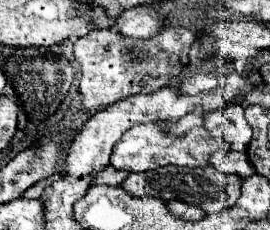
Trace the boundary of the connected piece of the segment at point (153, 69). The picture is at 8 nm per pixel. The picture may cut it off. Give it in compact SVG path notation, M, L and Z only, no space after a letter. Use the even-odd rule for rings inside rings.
M168 26L160 34L148 40L132 40L118 36L112 30L94 30L90 36L78 38L74 44L74 56L80 64L80 94L86 110L102 110L132 94L150 94L168 86L188 64L188 50L196 34L182 26ZM128 48L142 50L142 60L130 62L126 58Z

